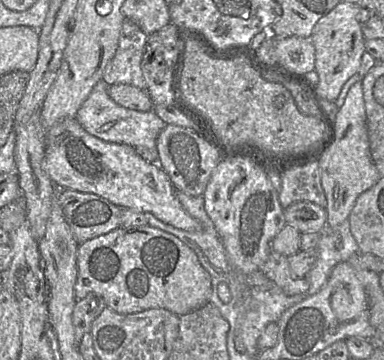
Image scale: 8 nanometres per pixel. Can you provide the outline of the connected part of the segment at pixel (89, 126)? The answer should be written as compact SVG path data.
M103 79L94 86L75 116L79 124L89 134L105 142L156 150L157 137L167 124L153 110L140 112L118 105L108 95L108 87Z

